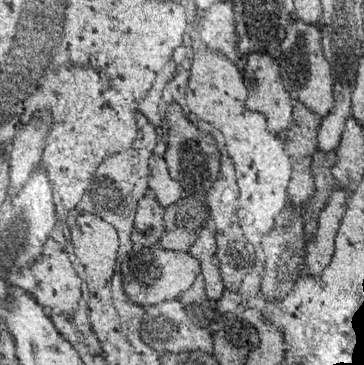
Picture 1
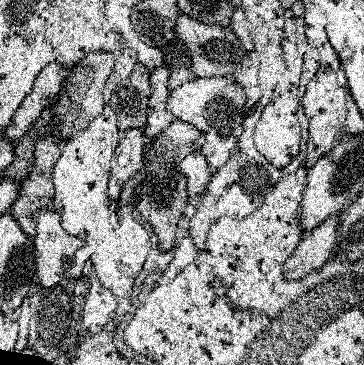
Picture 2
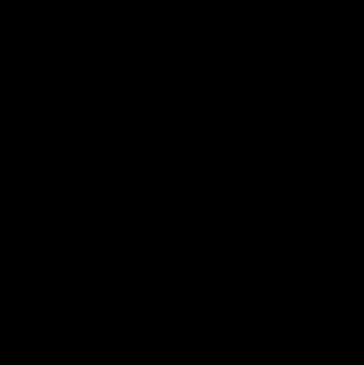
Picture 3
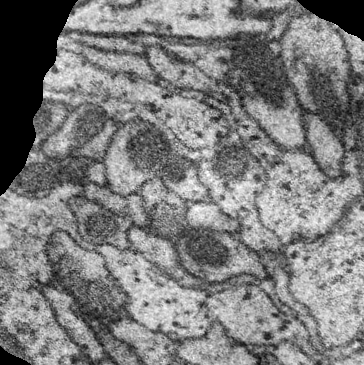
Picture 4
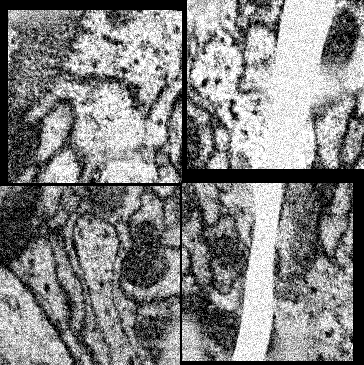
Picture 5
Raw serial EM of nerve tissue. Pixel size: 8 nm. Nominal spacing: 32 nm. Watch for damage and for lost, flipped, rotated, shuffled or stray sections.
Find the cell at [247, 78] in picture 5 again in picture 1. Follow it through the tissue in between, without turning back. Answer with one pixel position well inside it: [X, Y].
[265, 93]

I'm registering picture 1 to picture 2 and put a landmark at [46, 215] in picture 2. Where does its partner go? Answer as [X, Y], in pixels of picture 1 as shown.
[284, 121]

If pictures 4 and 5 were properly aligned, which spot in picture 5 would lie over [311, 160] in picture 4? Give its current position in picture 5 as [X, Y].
[70, 140]

